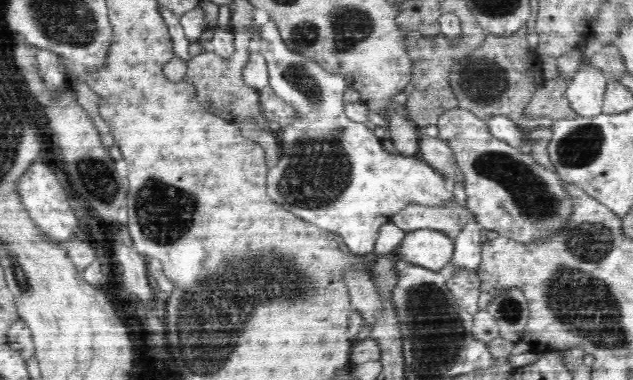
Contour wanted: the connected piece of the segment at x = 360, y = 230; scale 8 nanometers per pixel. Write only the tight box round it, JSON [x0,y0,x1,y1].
[258,19,455,256]

